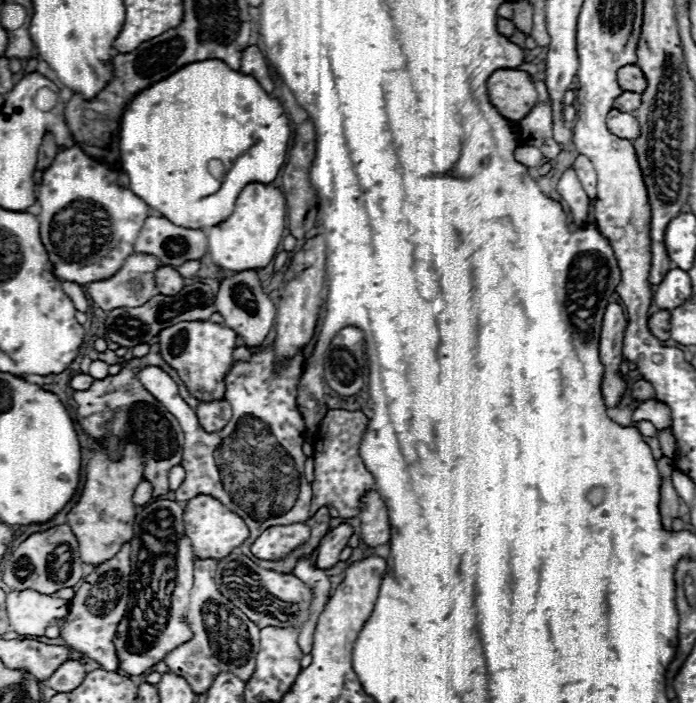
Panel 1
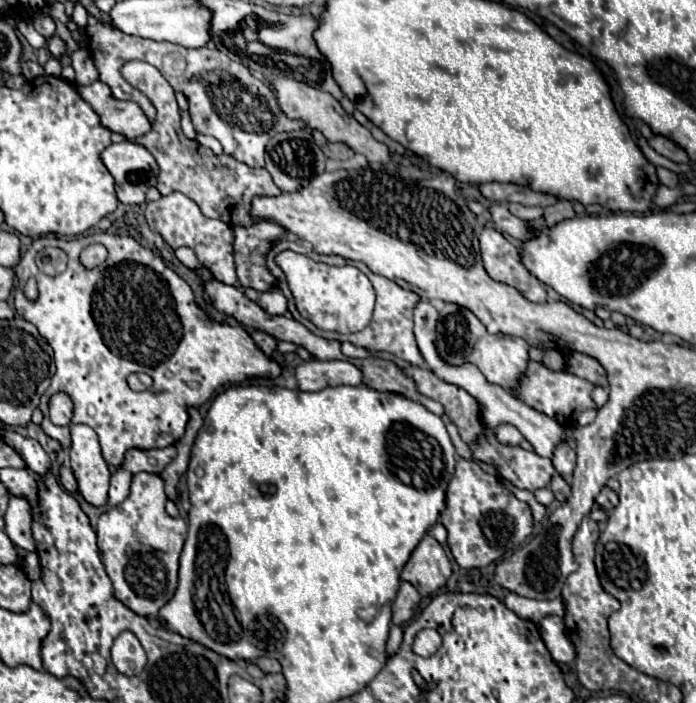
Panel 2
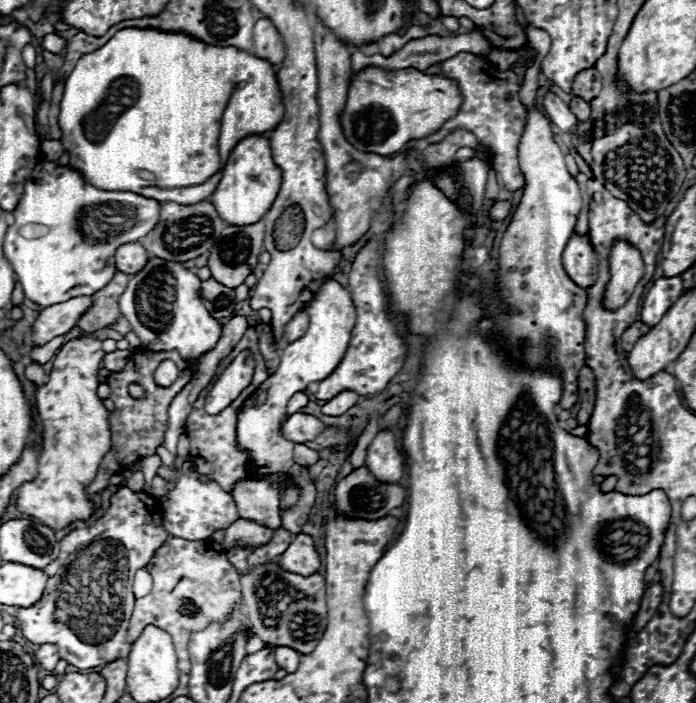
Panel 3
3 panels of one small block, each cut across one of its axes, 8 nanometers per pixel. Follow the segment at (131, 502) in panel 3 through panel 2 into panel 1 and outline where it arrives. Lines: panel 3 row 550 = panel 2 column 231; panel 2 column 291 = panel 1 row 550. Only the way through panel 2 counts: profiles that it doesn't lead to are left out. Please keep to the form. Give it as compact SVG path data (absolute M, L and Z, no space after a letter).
M126 542L116 556L98 564L92 574L82 578L80 590L68 604L68 614L64 616L66 620L64 624L60 624L60 638L64 638L70 648L102 664L104 670L108 672L118 670L118 658L116 658L112 640L114 640L118 622L126 614L128 596L130 596L128 576L130 576L130 542Z

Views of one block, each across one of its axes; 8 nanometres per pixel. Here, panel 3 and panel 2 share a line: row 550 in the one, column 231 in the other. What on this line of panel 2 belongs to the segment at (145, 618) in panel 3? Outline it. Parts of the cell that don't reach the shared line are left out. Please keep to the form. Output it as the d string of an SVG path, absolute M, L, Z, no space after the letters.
M132 60L126 62L122 68L122 76L138 90L142 90L152 104L156 106L156 118L152 122L152 130L138 138L138 144L144 144L156 158L160 166L160 176L156 188L160 194L170 194L170 192L182 192L188 198L192 198L204 216L208 218L218 218L224 220L226 224L232 226L248 226L256 224L256 216L250 214L250 204L254 196L278 196L282 194L280 188L272 182L272 176L268 174L266 168L250 168L244 162L238 162L236 158L228 154L214 154L210 148L202 146L196 140L188 140L180 128L180 118L178 118L178 104L172 86L168 80L148 62Z

